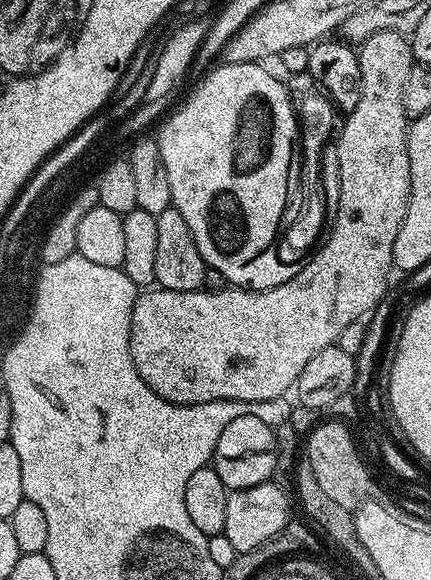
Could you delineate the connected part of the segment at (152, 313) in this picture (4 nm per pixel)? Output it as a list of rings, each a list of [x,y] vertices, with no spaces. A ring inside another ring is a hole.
[[[380,32],[371,34],[371,38],[360,41],[359,70],[363,78],[363,94],[359,106],[355,106],[353,112],[344,117],[339,128],[339,135],[335,140],[335,147],[339,154],[339,206],[335,210],[333,232],[325,239],[319,251],[313,253],[306,262],[305,268],[295,274],[287,282],[283,282],[274,288],[268,288],[262,292],[255,292],[247,288],[231,286],[227,290],[211,292],[198,290],[195,292],[176,292],[166,288],[154,287],[145,290],[138,295],[135,306],[131,310],[131,330],[129,341],[131,342],[131,362],[135,362],[135,370],[139,370],[139,378],[155,390],[167,402],[172,404],[202,404],[203,402],[215,402],[216,400],[238,400],[239,402],[267,402],[268,400],[280,400],[286,395],[285,391],[296,385],[299,374],[303,374],[303,366],[319,354],[327,346],[337,343],[339,334],[343,334],[344,328],[350,322],[368,317],[368,312],[385,296],[385,287],[389,284],[389,272],[394,271],[393,247],[395,246],[395,234],[399,234],[399,226],[403,226],[403,218],[407,214],[409,205],[409,191],[411,190],[411,166],[409,165],[409,133],[407,121],[403,110],[403,85],[407,82],[407,74],[411,74],[413,65],[413,45],[402,33]]]

